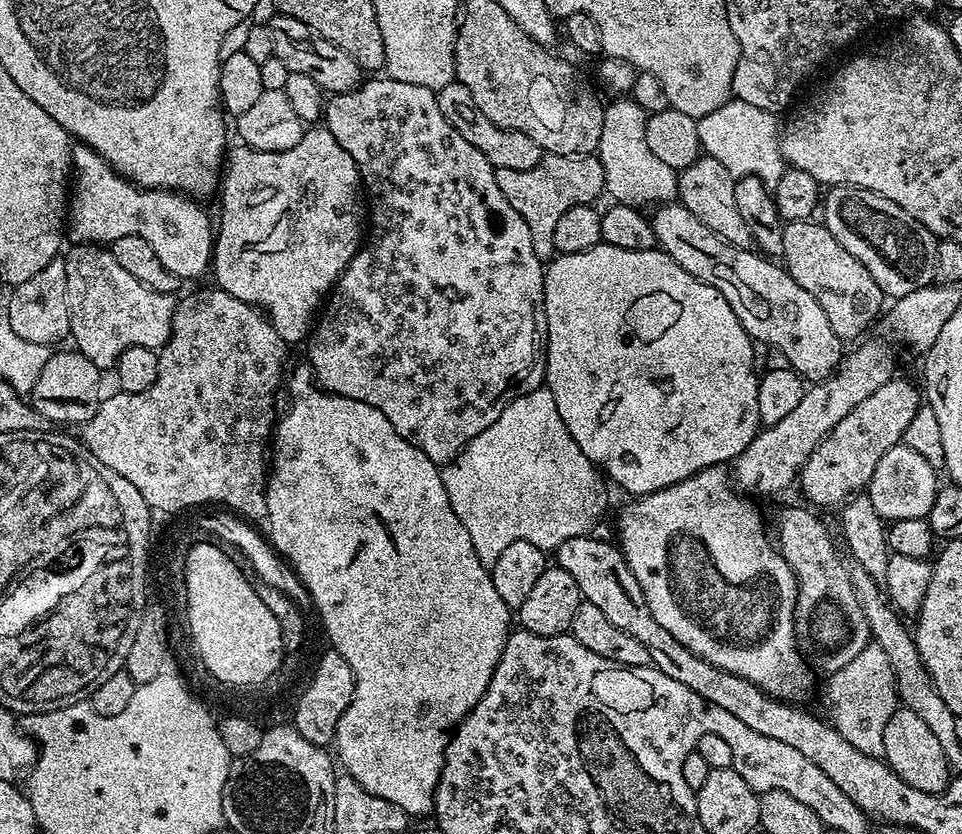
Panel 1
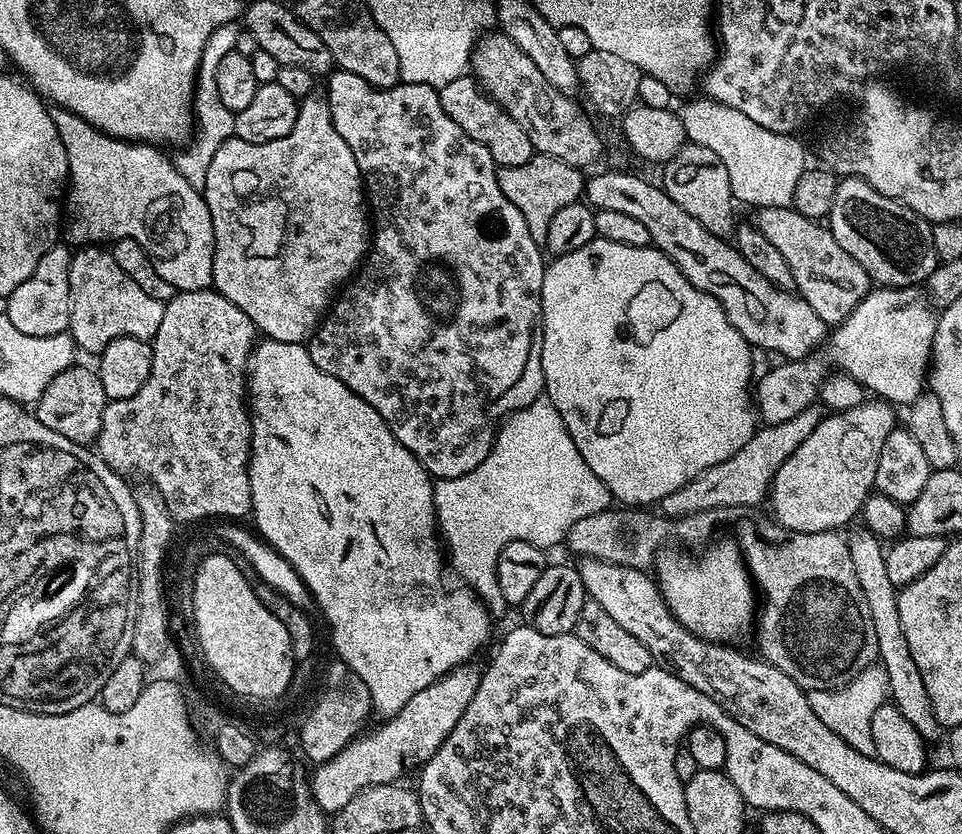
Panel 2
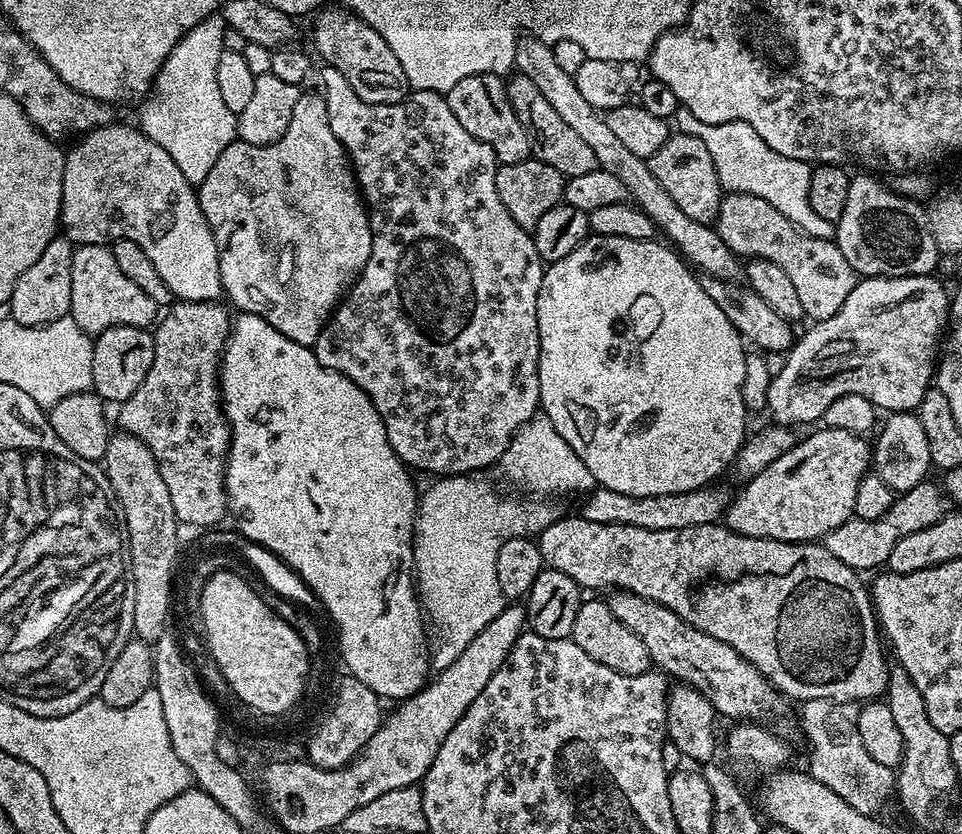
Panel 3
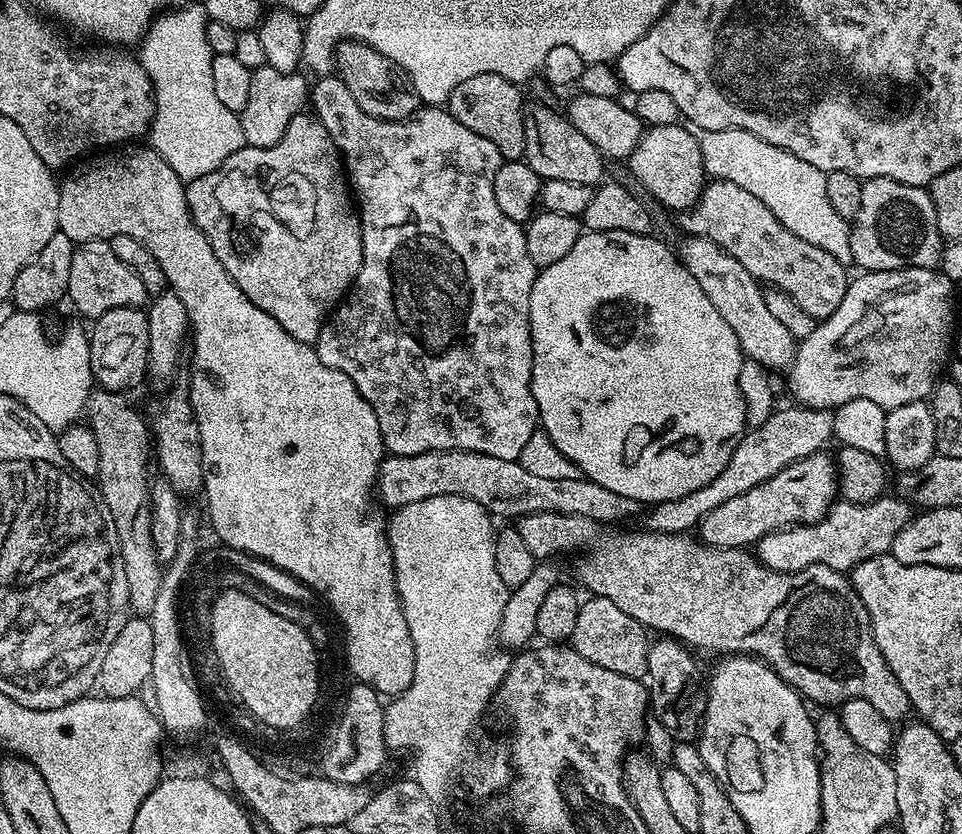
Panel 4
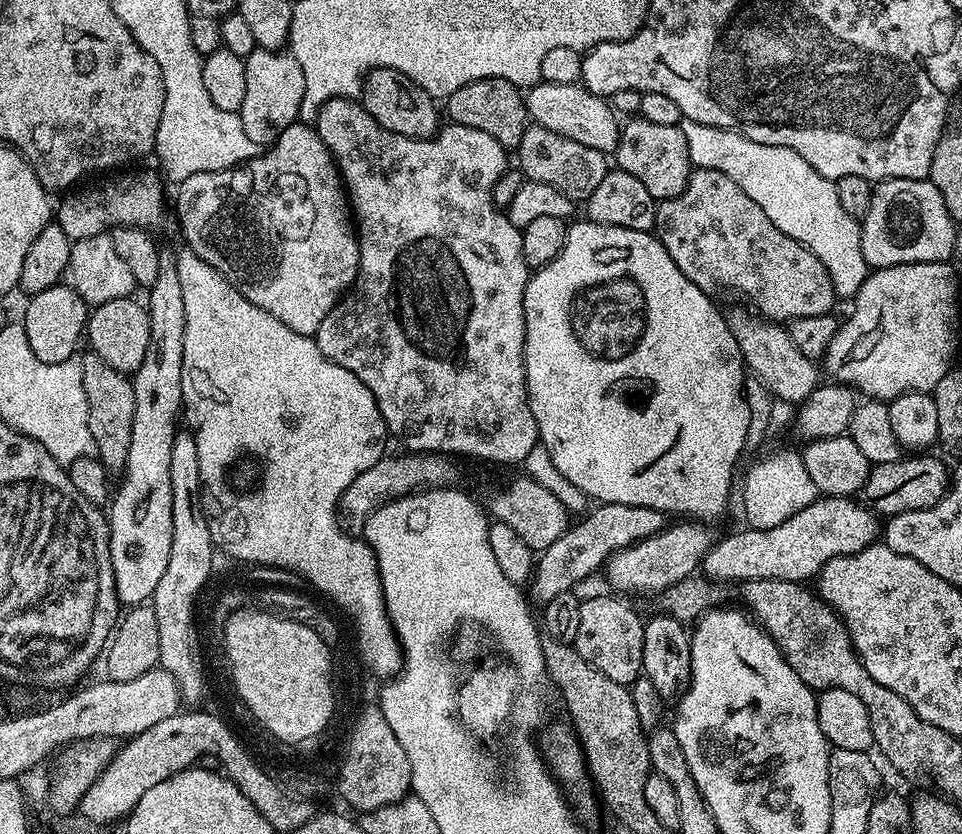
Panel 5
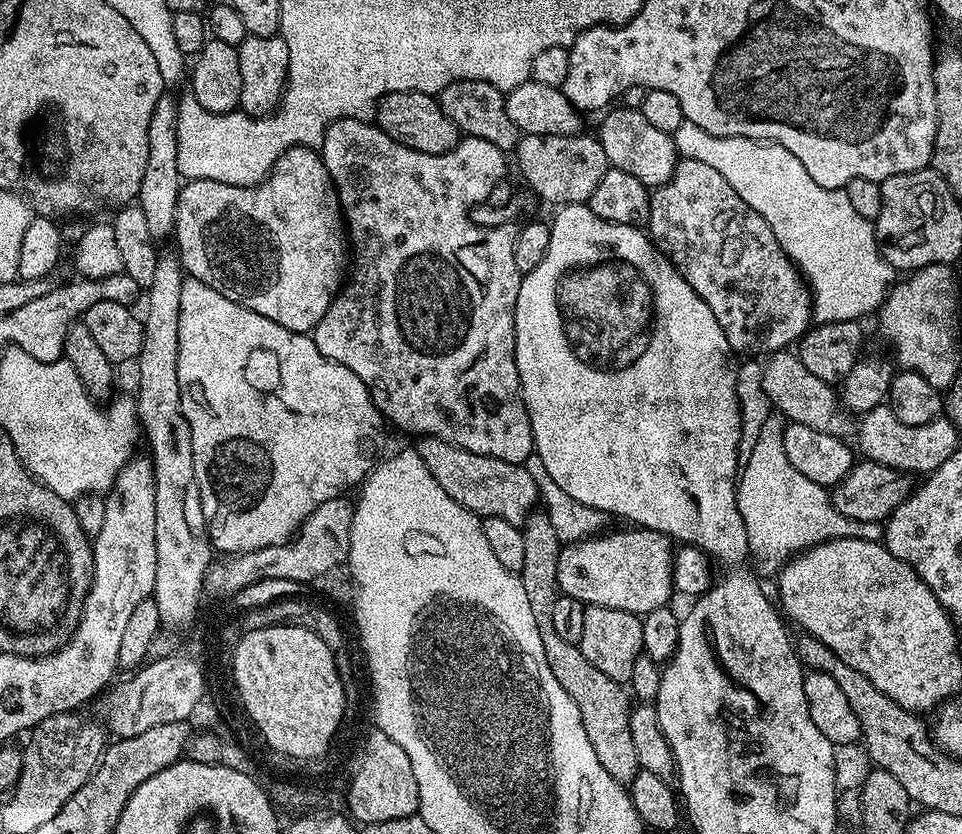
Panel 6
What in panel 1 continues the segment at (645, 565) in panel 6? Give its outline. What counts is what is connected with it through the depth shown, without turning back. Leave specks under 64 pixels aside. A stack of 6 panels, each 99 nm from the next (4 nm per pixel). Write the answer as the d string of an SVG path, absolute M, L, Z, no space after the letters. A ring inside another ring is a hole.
M899 378L888 380L886 386L874 390L870 398L858 402L858 406L854 406L854 410L850 410L850 414L846 414L846 418L842 418L842 422L838 422L838 426L834 426L826 438L822 438L822 442L800 468L798 488L804 491L805 498L809 500L807 503L817 504L812 505L817 509L835 509L867 489L874 466L878 466L878 458L903 441L906 426L910 426L921 403L921 389Z

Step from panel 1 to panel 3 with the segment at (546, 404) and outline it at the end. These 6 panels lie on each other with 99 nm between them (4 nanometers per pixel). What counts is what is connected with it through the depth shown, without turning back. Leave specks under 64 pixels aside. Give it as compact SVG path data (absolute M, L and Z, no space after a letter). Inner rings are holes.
M543 414L531 416L521 428L514 433L510 446L498 461L501 468L514 483L528 492L541 492L544 496L568 496L571 492L587 494L592 491L594 481L586 462L566 446L566 438L554 430L554 422ZM452 474L447 478L433 479L436 481L425 492L423 489L419 493L416 505L416 519L412 525L412 571L420 607L423 615L427 617L426 632L430 637L430 664L436 670L450 666L450 662L454 662L454 658L458 658L458 654L462 654L462 650L466 650L466 646L472 641L474 634L478 634L478 630L482 630L482 626L490 626L490 622L494 622L494 618L498 618L500 611L506 607L504 595L498 586L498 550L502 550L502 542L515 536L535 537L544 529L544 525L549 519L547 510L538 501L511 500L508 496L499 496L486 481L476 479L480 478L472 474Z

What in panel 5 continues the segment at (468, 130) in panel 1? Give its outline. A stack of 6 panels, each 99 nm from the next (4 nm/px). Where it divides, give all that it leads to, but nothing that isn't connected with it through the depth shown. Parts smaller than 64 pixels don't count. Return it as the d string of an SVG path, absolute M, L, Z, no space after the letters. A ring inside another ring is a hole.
M482 78L470 82L454 90L454 94L446 98L446 104L448 104L446 116L451 123L482 130L483 133L490 134L495 141L500 142L507 150L519 149L522 134L528 129L530 123L528 106L521 89L502 78Z

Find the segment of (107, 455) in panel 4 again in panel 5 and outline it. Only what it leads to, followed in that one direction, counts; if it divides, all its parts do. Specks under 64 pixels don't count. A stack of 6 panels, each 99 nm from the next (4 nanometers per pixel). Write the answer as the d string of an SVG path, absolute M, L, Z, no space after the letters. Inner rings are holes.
M91 350L85 351L85 356L79 357L82 370L82 390L86 390L86 410L88 411L88 425L92 435L95 455L101 464L109 470L123 469L126 456L130 454L130 430L134 430L134 390L131 379L125 373L114 370L98 358L98 354Z

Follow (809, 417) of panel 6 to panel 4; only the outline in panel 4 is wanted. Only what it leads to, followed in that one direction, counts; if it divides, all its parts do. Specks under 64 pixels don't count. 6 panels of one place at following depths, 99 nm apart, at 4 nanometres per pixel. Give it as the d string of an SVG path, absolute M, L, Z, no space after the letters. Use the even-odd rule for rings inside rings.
M685 235L684 241L678 247L680 261L694 274L698 286L706 293L706 298L714 302L714 310L726 318L730 330L740 343L740 351L745 357L760 363L767 370L784 370L791 365L796 356L797 341L793 340L790 330L782 326L770 314L764 297L765 289L760 281L754 279L750 270L738 262L725 248L719 248L705 236Z

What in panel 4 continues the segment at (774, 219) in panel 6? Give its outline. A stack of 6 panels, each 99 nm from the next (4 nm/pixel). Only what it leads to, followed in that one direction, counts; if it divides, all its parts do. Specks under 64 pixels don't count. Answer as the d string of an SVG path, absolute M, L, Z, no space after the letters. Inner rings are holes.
M737 128L697 131L696 140L709 177L729 180L734 186L742 186L742 190L750 190L754 198L766 202L770 214L774 214L790 234L798 234L802 242L810 242L810 246L834 254L845 266L852 264L849 221L834 214L834 206L830 206L830 198L826 198L826 174L818 170L818 166L810 166L810 162L802 162L802 158L794 158L794 154Z

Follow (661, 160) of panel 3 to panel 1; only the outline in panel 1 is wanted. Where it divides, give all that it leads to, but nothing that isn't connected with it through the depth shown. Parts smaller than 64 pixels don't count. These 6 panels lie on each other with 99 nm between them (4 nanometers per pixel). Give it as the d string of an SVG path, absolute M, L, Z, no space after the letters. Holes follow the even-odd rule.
M704 154L679 173L678 200L688 207L690 214L694 214L698 222L710 226L710 230L714 230L714 234L718 234L726 242L739 248L752 248L754 244L752 231L748 223L742 219L742 214L738 210L738 201L734 199L736 181L737 177L732 176L730 170L722 166L722 162Z

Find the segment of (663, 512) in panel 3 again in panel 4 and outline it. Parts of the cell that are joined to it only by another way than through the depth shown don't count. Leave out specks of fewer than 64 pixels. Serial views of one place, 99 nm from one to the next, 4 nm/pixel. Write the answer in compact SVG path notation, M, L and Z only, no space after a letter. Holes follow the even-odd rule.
M423 452L409 456L385 455L380 463L378 477L378 500L395 510L422 502L422 498L439 496L461 496L478 502L493 517L512 516L519 518L526 514L557 512L558 514L578 514L590 518L601 526L616 526L619 520L639 517L642 512L640 501L626 498L626 494L614 494L598 482L581 478L541 478L530 474L519 460L494 458L490 454L477 452Z

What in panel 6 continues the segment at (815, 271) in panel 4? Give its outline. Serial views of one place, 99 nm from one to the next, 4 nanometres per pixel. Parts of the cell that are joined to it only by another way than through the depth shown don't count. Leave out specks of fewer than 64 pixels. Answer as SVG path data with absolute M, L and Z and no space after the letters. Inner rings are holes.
M677 159L672 177L652 192L650 218L646 225L646 231L657 250L668 258L678 270L678 274L682 274L682 278L686 278L686 282L690 282L690 286L698 294L698 298L702 298L702 302L706 302L706 306L710 306L714 318L718 318L718 326L722 326L722 334L726 334L726 342L730 342L733 353L764 352L763 354L771 354L783 352L791 349L813 323L812 294L809 292L803 276L800 275L800 269L793 264L792 259L786 254L786 250L782 250L778 238L774 238L774 230L770 230L770 226L766 226L766 218L762 218L762 214L758 214L758 210L750 210L750 206L746 206L746 202L742 202L742 198L738 198L738 194L734 194L734 186L730 186L730 182L726 182L726 178L722 178L722 174L718 174L718 170L714 170L714 166L706 166L706 162L697 160Z

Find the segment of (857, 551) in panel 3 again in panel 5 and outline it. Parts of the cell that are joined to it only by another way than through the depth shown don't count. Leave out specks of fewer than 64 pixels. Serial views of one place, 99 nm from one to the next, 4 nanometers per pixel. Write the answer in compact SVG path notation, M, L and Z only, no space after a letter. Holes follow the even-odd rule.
M821 495L812 504L798 510L792 517L786 518L781 525L770 526L769 529L745 527L745 532L732 532L715 541L711 550L702 561L702 572L713 582L724 580L785 580L786 582L808 582L819 573L826 561L835 556L854 554L866 546L877 543L882 532L882 524L871 508L846 496Z

